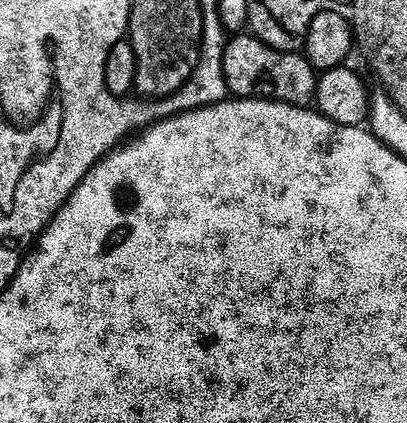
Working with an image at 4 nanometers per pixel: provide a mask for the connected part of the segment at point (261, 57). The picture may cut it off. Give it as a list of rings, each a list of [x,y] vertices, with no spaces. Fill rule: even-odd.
[[[239,33],[227,44],[225,55],[227,89],[232,96],[249,99],[273,99],[280,103],[307,105],[316,98],[319,75],[306,54],[278,51],[247,33]]]

